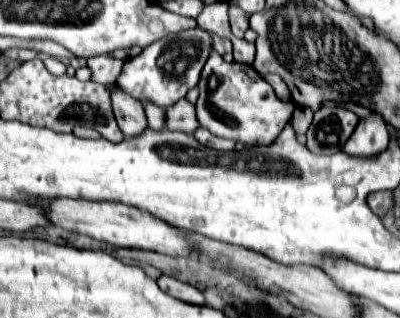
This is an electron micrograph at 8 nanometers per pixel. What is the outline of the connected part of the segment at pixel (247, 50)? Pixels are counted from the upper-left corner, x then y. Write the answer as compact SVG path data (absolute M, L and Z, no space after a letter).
M233 38L233 58L241 64L253 64L255 58L255 44L243 38Z

